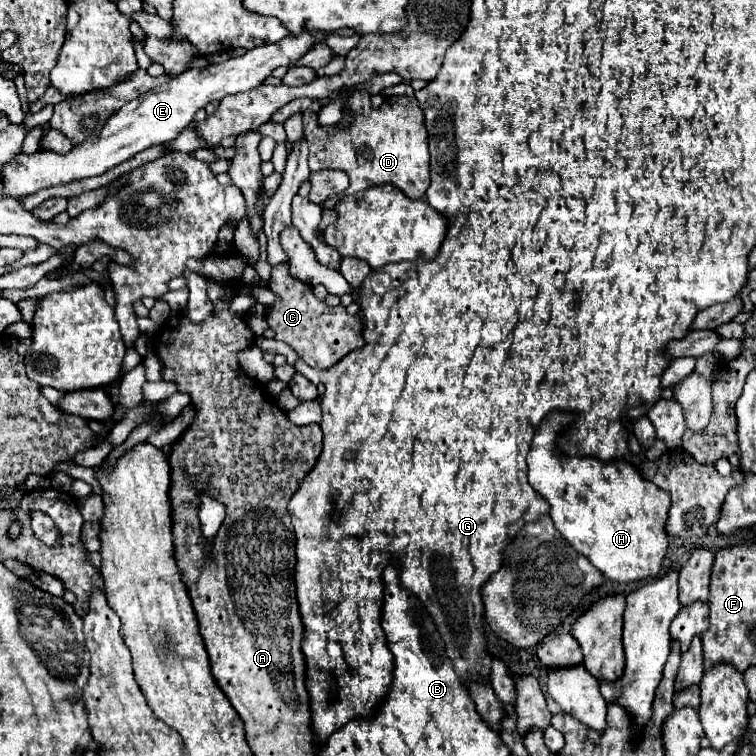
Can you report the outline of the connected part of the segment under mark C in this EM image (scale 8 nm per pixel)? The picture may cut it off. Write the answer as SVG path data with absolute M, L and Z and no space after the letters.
M288 264L272 268L270 290L278 294L278 302L268 308L266 320L270 328L276 332L276 340L286 342L290 348L298 352L298 356L312 368L328 370L336 362L340 362L346 354L364 346L362 338L362 320L358 316L350 316L344 306L326 306L326 302L318 300L310 286L304 282L296 282L288 274Z

